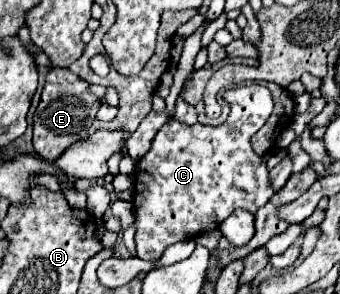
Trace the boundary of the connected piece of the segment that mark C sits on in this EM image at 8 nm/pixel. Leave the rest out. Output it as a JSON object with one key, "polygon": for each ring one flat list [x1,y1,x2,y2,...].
{"polygon":[[250,84,240,86,226,92,226,100,230,102,230,116,220,126,208,124,184,124,176,118,168,120,156,134,152,148,136,162,136,196,134,196,134,212,136,212,136,250,138,258,142,260,156,260,162,256,166,246,192,240,198,232,214,230,228,218,236,208,256,212,260,206,272,198,274,190,268,186,268,168,262,156,258,156,252,146,250,138,266,124,268,116,272,114,272,96,266,86]]}

